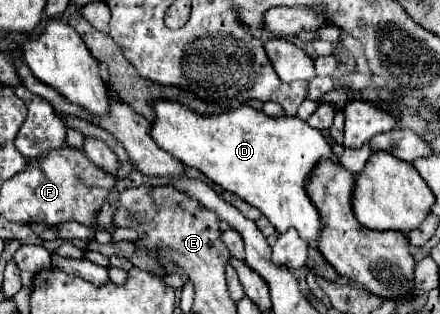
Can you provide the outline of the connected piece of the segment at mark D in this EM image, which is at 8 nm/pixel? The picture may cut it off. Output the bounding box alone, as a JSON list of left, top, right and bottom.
[150,99,336,243]

